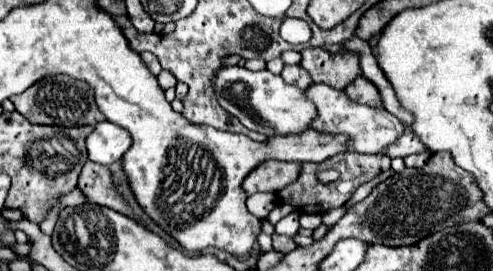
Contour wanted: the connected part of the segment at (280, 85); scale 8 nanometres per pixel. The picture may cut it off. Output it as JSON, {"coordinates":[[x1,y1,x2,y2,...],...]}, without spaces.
{"coordinates":[[239,65,225,67,217,71,215,81,213,81,213,91,225,111,237,117,247,129,253,129,267,137,303,133,311,129,311,123,317,117,317,109,305,97,305,91,295,85,285,83,281,75,273,75,269,69,249,71]]}

